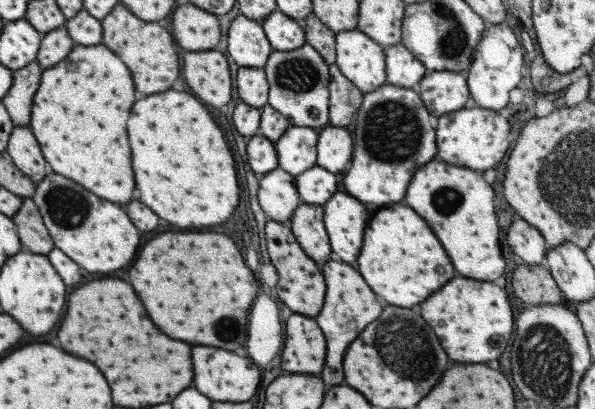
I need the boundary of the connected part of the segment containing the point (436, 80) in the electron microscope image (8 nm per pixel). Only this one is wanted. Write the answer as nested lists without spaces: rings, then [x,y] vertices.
[[[439,70],[429,71],[418,82],[419,96],[428,114],[440,117],[445,112],[462,109],[469,100],[465,74]]]

